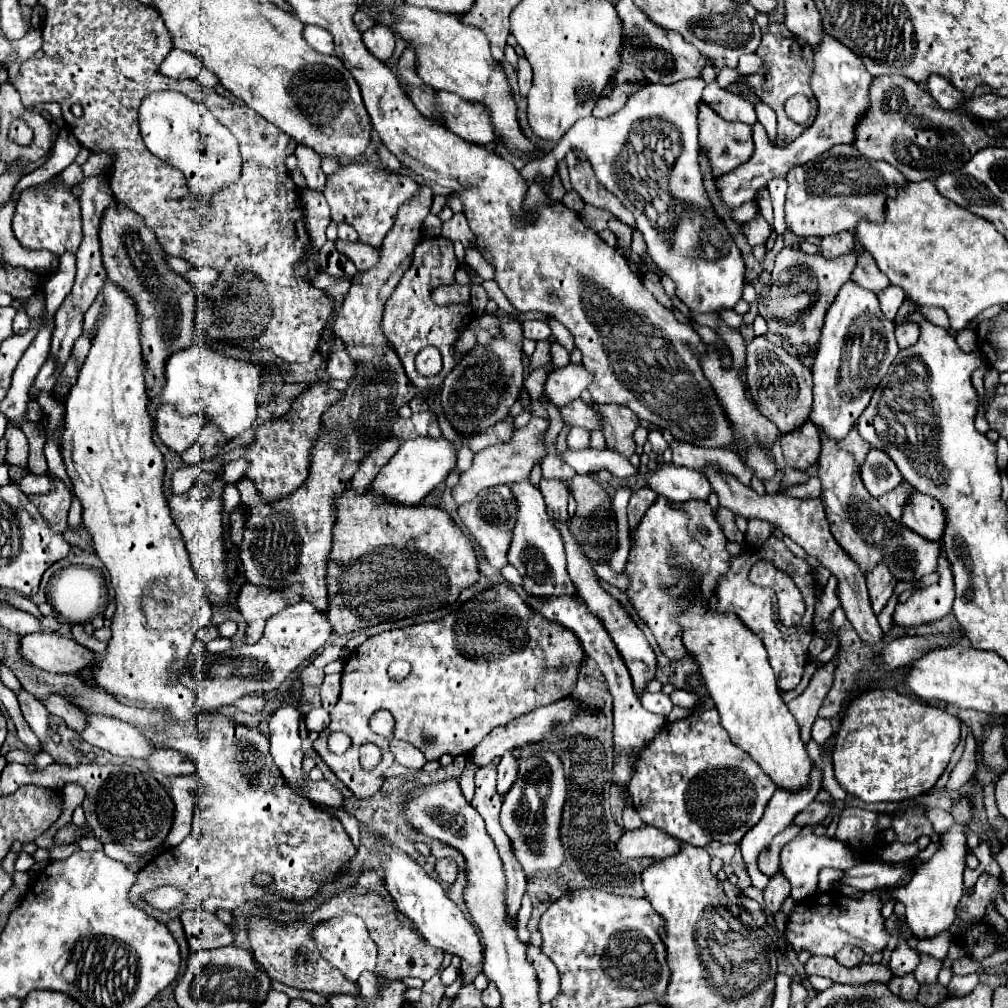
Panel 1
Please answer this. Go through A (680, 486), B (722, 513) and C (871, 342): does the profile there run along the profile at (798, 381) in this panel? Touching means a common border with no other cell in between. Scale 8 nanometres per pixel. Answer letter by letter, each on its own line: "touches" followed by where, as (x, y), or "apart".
A: apart
B: apart
C: touches (812, 392)

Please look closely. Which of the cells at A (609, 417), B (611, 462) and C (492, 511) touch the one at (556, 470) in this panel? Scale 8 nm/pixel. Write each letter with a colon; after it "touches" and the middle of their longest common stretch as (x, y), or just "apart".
A: apart
B: touches (569, 465)
C: apart

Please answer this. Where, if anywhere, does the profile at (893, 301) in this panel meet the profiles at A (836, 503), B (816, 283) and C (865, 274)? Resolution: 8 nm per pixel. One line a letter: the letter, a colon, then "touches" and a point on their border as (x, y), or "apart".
A: apart
B: apart
C: touches (884, 288)

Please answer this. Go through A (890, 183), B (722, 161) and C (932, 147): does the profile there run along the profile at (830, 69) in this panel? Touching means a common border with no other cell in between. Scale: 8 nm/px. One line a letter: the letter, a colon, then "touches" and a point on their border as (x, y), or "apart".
A: touches (817, 156)
B: touches (744, 162)
C: touches (864, 114)

